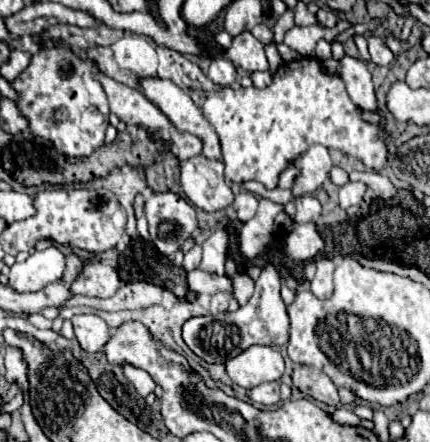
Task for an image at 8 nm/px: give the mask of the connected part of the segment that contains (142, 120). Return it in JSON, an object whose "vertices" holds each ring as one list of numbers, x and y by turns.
{"vertices":[[102,72,96,74,96,80,102,84,108,100,110,110,126,124,138,124,144,128,164,128,170,120,136,88,128,88]]}

